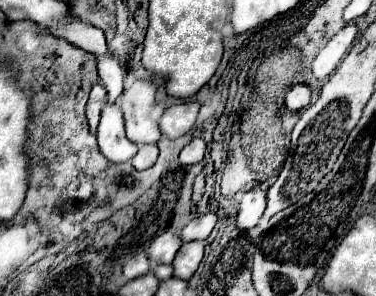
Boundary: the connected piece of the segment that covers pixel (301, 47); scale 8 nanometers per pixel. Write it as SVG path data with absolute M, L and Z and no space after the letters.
M299 32L279 52L271 52L267 58L263 58L255 68L255 74L251 74L251 78L247 80L245 94L241 100L237 134L229 142L227 166L221 176L223 196L233 196L239 190L251 190L255 186L271 188L273 182L277 180L279 170L283 168L287 156L291 130L297 122L297 112L285 108L285 94L295 84L319 88L321 82L311 74L311 62L317 52L319 48L315 48L315 40Z

